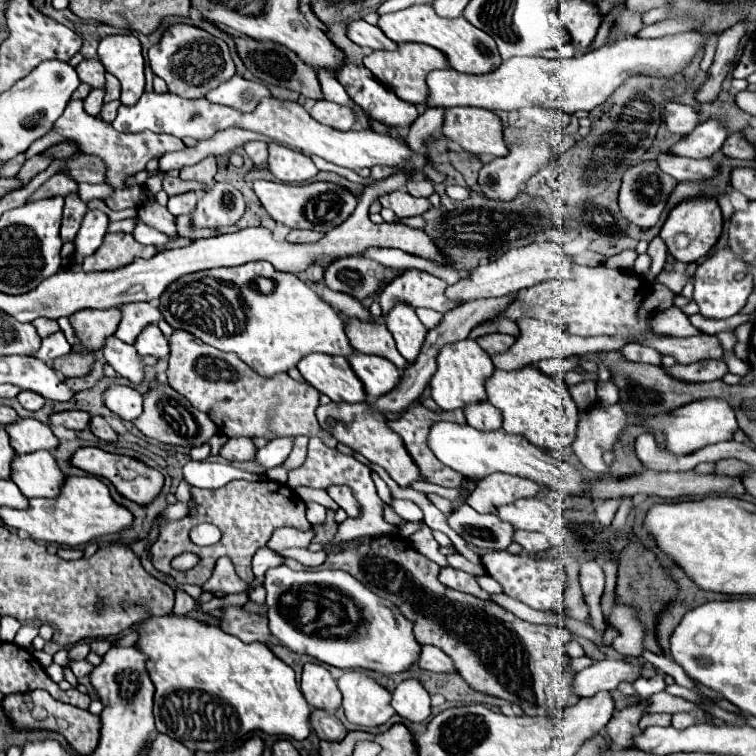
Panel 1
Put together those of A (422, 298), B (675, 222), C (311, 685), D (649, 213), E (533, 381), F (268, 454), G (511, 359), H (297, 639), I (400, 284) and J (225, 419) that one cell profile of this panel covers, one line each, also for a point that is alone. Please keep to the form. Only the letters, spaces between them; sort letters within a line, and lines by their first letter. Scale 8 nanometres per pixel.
A I
B
C
D
E
F
G
H
J

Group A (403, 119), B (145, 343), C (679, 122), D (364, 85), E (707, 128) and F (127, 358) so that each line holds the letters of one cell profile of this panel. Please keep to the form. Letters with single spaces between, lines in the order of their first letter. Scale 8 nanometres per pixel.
A D
B
C
E
F

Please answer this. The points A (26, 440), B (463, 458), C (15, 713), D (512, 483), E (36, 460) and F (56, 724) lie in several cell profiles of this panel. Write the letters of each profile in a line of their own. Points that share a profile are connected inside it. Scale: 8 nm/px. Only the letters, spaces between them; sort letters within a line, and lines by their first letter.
A
B
C F
D
E

